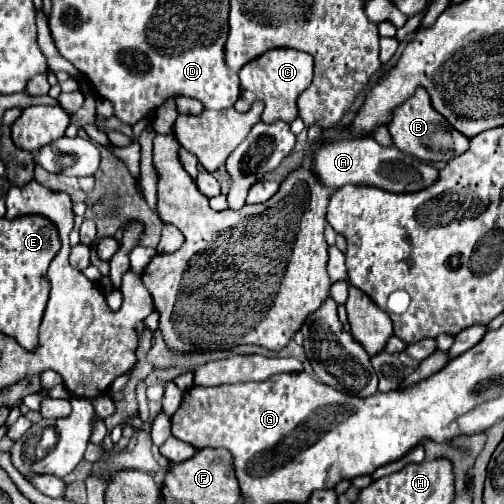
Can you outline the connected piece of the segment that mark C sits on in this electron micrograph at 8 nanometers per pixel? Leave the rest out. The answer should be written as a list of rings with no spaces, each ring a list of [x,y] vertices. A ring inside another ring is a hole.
[[[271,49],[257,59],[249,61],[241,71],[241,95],[235,103],[237,111],[249,111],[253,101],[263,101],[265,111],[261,119],[265,123],[285,121],[291,123],[297,119],[297,97],[311,85],[313,79],[313,57],[297,49]]]

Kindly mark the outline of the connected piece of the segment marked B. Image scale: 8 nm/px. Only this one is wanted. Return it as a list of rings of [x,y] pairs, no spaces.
[[[417,87],[415,93],[401,103],[399,107],[393,109],[391,121],[389,121],[389,133],[397,149],[415,155],[425,161],[437,161],[437,163],[447,163],[449,159],[461,155],[465,147],[469,147],[469,139],[461,135],[445,117],[441,117],[429,99],[429,93],[425,87]]]

